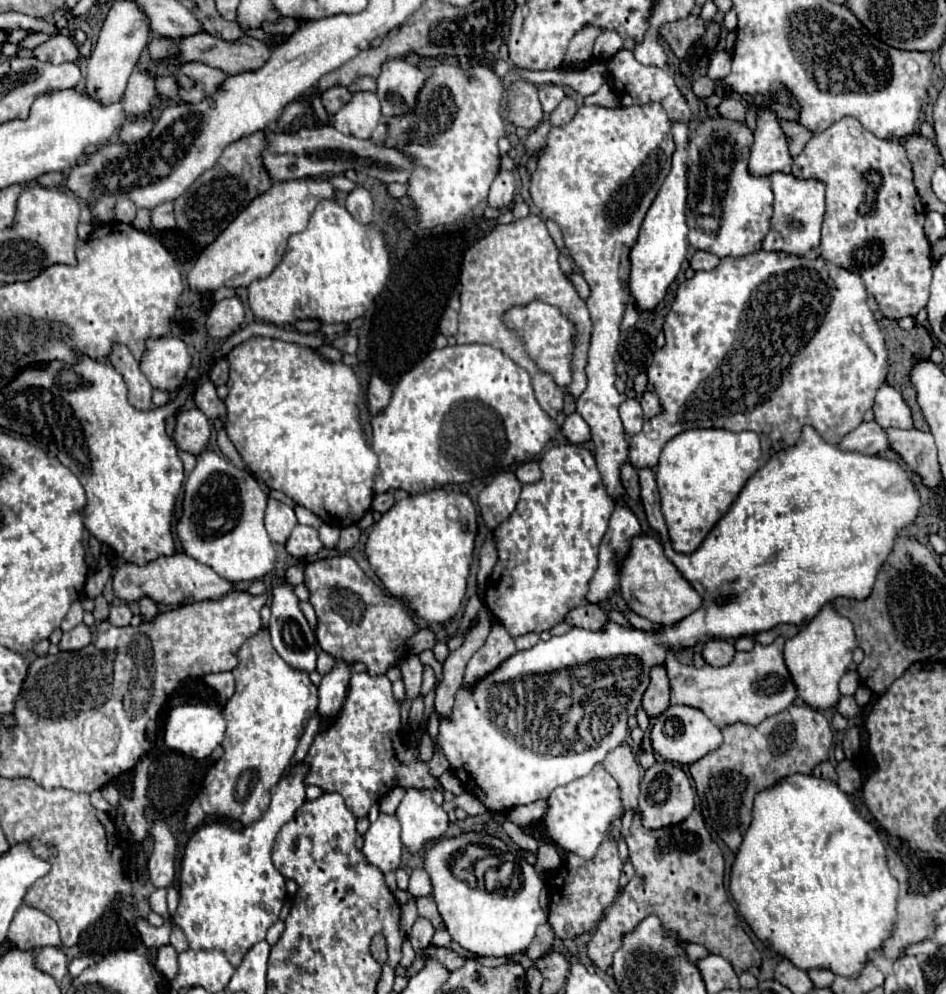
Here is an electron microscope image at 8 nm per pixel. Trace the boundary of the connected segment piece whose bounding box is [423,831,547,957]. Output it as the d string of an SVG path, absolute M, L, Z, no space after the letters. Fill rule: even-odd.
M469 831L451 839L441 839L425 851L423 869L429 873L429 879L433 885L431 897L437 903L445 929L449 931L455 943L483 957L505 957L505 955L527 951L527 947L531 945L535 937L537 927L547 921L547 915L539 907L539 893L543 887L543 881L535 873L533 865L529 865L525 859L517 861L521 875L523 875L523 883L513 893L489 893L485 889L471 887L467 881L459 881L457 877L453 877L449 863L451 863L453 853L465 849L465 845L469 843L487 845L499 851L509 851L509 845L503 843L499 837L489 835L489 833L479 833L479 831Z

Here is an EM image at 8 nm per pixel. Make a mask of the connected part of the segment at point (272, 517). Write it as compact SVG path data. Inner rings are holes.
M269 499L265 509L265 529L275 543L285 543L291 535L293 527L297 525L297 517L293 509L281 501Z

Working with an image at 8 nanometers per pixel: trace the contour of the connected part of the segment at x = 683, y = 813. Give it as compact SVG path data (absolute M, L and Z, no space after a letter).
M671 761L653 763L653 767L649 767L645 771L643 781L641 781L639 809L643 815L643 825L647 829L659 829L659 827L667 827L667 825L685 821L694 809L695 797L696 792L691 780L679 765L675 765Z

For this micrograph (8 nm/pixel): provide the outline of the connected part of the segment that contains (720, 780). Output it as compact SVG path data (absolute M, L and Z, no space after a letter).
M793 703L779 715L761 721L761 725L753 727L733 723L723 727L721 733L725 737L723 745L701 757L701 761L695 761L689 771L695 781L707 825L717 831L733 853L737 853L751 823L755 795L787 775L811 773L817 763L827 759L833 743L833 731L821 711L807 703Z

